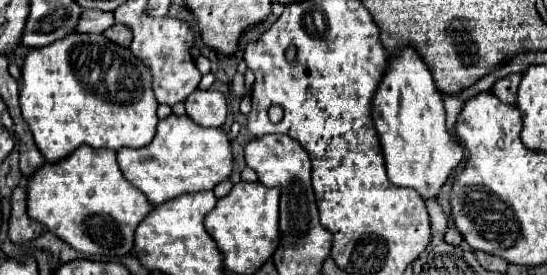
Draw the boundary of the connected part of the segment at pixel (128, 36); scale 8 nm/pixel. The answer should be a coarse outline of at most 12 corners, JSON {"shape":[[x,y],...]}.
{"shape":[[125,24],[103,32],[109,40],[129,48],[133,34]]}

